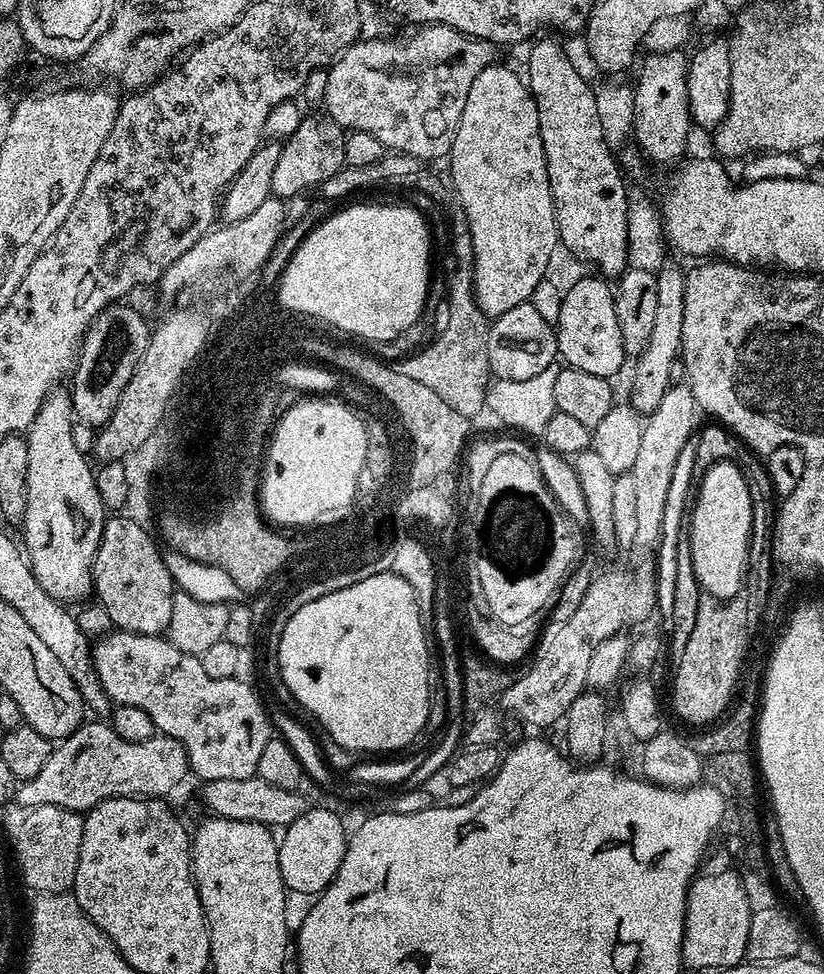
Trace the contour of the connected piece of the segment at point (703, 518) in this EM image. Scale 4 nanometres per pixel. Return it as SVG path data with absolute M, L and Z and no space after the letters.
M730 460L709 463L706 474L698 481L698 495L690 512L692 565L696 580L707 595L719 600L733 600L741 595L740 587L745 587L748 571L751 524L751 490L739 466Z

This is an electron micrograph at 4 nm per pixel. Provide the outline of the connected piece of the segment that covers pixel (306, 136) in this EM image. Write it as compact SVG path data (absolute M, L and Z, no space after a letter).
M327 114L320 116L308 116L288 136L288 141L283 141L278 156L278 163L274 169L274 182L272 183L271 195L276 198L289 198L300 193L307 193L308 188L315 189L321 185L326 178L338 174L338 170L345 167L344 138L346 132L340 128L338 122L334 121Z

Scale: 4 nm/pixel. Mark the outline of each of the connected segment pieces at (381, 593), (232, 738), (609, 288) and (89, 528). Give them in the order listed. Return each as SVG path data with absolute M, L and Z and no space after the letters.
M376 570L372 577L364 578L360 582L355 582L352 586L346 586L345 589L340 589L336 593L326 594L325 597L317 598L314 602L307 602L292 618L286 623L285 630L282 632L281 642L277 648L276 658L279 660L279 675L281 679L284 680L289 693L293 695L300 706L304 707L306 711L309 711L312 715L313 721L318 725L321 724L323 731L328 735L330 739L333 739L339 747L345 748L348 751L355 752L357 754L363 754L363 752L394 752L390 754L396 754L399 748L404 748L412 739L417 735L418 737L423 733L426 722L428 721L428 707L430 706L430 698L432 697L432 684L430 679L428 680L428 640L424 637L424 632L426 632L426 625L420 620L420 611L416 605L416 595L414 590L410 590L410 582L406 582L406 578L396 575L395 572L391 570Z
M112 630L107 634L99 637L95 641L92 649L93 662L96 664L98 678L105 688L113 705L126 704L128 706L138 706L140 710L146 710L150 714L157 733L174 738L178 742L182 742L182 746L188 755L188 767L191 775L201 776L201 781L207 782L214 779L249 779L256 775L258 770L258 761L262 755L262 749L266 747L266 742L270 742L274 738L273 724L270 719L269 709L264 709L264 704L260 701L260 696L241 678L210 678L210 674L206 674L206 670L202 670L202 662L199 656L191 656L182 650L178 650L178 646L174 646L163 635L159 636L140 636L136 632L121 632Z
M584 276L574 281L563 293L558 322L554 326L556 350L567 367L612 378L626 361L626 353L622 346L622 330L618 330L613 285L607 279L596 276Z
M60 391L49 392L26 433L30 466L26 466L22 548L34 578L50 598L84 602L94 592L92 563L102 538L106 509L99 498L94 468L88 465L89 457L74 446L71 395Z

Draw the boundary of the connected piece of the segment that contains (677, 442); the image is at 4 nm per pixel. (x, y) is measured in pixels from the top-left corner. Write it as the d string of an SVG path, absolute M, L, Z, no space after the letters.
M676 382L669 387L668 393L662 398L662 402L658 402L658 410L651 412L643 423L642 442L638 446L638 455L634 457L634 466L631 471L636 496L636 532L634 538L637 545L642 546L647 540L655 541L659 537L662 530L662 509L666 507L666 493L670 487L670 477L674 475L674 465L678 463L678 453L682 451L682 446L686 446L686 442L693 439L694 433L697 431L696 416L698 417L698 409L691 388L687 383L681 382L679 384Z

